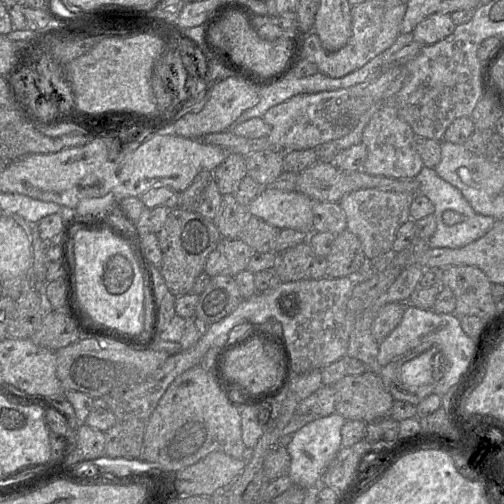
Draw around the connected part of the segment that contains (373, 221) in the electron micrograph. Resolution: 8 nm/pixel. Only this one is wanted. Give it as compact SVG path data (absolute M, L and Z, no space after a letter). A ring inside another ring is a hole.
M367 188L352 191L339 201L346 217L347 229L361 241L368 261L391 254L398 229L410 219L410 205L416 194Z

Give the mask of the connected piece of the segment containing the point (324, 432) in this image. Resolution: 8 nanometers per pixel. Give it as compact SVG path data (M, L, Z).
M338 413L308 422L293 434L291 443L286 447L291 464L288 472L293 485L309 488L320 484L320 480L328 466L342 448L341 430L346 419Z

